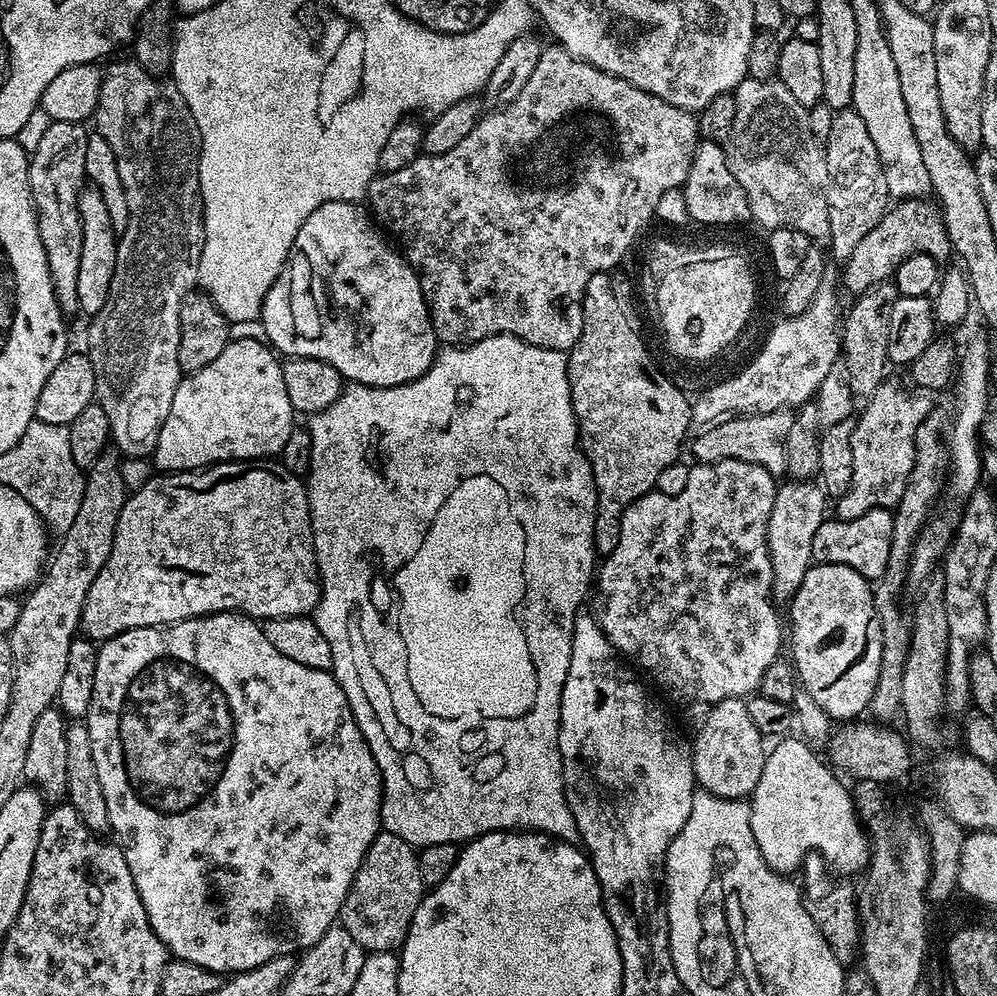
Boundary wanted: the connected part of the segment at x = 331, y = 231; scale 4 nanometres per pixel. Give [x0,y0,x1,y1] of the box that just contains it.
[260,200,438,388]

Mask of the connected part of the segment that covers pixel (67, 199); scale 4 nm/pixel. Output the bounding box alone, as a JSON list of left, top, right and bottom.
[28,121,90,318]

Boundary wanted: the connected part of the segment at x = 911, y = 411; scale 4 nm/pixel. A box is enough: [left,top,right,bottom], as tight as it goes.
[834,378,934,519]

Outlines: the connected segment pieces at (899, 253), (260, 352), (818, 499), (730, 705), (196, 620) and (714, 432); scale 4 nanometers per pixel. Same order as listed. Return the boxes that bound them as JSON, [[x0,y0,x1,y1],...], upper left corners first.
[[842,199,953,294],[154,339,294,473],[768,479,826,602],[690,697,766,800],[86,612,382,974],[692,410,793,477]]

